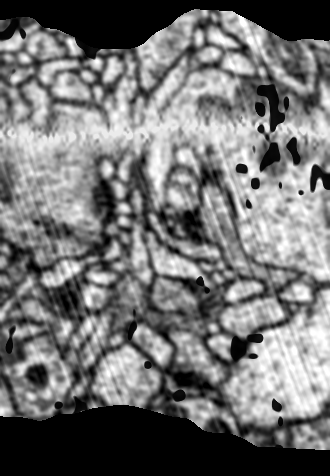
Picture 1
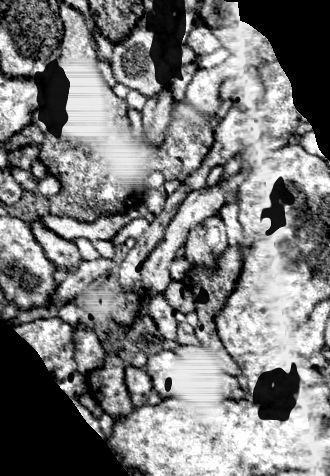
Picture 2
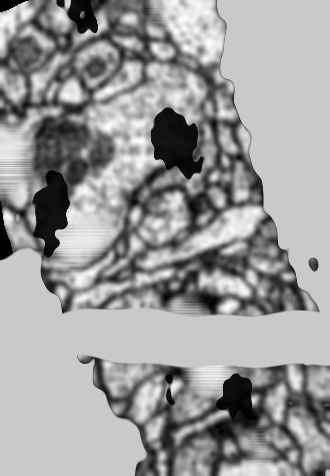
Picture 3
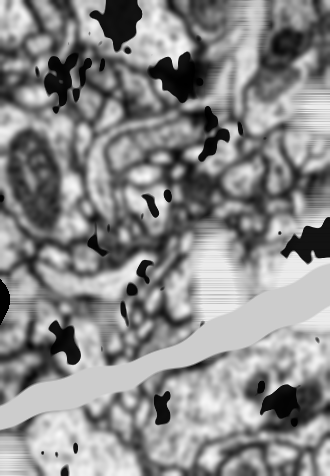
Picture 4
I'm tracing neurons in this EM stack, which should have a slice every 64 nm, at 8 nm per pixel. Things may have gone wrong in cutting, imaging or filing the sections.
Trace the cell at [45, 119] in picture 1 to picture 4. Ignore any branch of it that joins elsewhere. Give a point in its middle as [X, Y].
[198, 192]

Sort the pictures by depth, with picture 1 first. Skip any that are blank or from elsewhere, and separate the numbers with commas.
1, 2, 3, 4

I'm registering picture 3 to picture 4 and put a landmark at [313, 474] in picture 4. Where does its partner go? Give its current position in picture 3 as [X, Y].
[33, 82]

